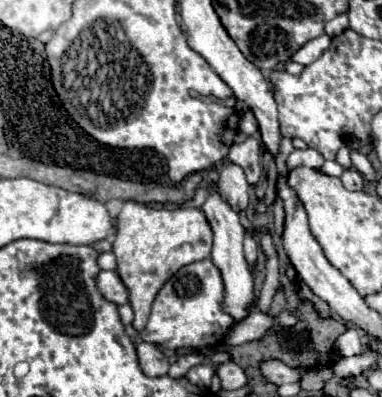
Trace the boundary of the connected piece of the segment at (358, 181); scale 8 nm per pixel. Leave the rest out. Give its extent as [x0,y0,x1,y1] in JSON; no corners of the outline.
[341,168,365,190]

